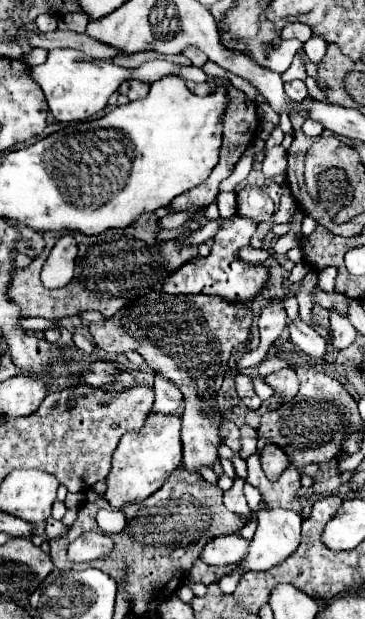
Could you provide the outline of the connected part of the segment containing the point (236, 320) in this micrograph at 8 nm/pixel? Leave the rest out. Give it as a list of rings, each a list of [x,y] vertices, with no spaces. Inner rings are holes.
[[[147,293],[135,303],[127,305],[127,311],[113,315],[109,321],[89,323],[93,343],[105,351],[125,353],[137,351],[147,365],[171,379],[185,397],[185,411],[181,415],[183,429],[183,465],[187,469],[199,469],[201,465],[213,465],[219,459],[217,447],[221,443],[219,425],[223,413],[217,407],[219,389],[227,371],[231,349],[247,341],[253,313],[249,305],[227,301],[215,295],[167,295]],[[143,303],[143,317],[141,317]]]

